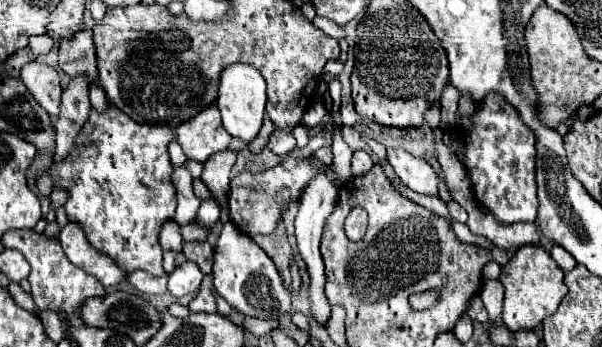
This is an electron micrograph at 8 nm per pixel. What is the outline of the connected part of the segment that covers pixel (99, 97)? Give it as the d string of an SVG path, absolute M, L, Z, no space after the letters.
M101 86L91 88L91 92L89 92L89 100L91 100L91 106L93 106L95 110L99 110L99 112L103 112L103 110L109 106L107 96L105 96L105 92L103 92Z

